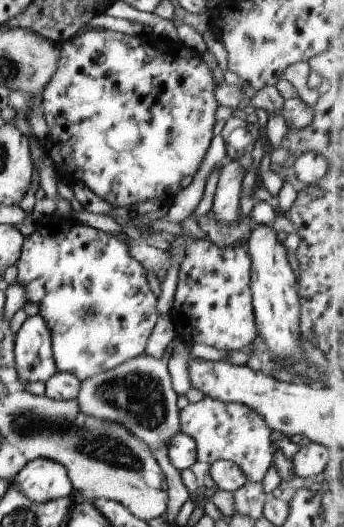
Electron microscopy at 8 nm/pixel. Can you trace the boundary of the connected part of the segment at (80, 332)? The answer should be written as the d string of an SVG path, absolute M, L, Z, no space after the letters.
M58 212L39 217L35 221L35 231L24 237L16 264L16 281L23 287L27 302L39 307L39 314L50 330L54 361L59 372L71 373L83 382L146 352L159 317L156 309L158 297L147 282L148 273L143 265L131 256L131 243L132 239L130 243L121 241L114 233L104 233L74 216L60 216Z

